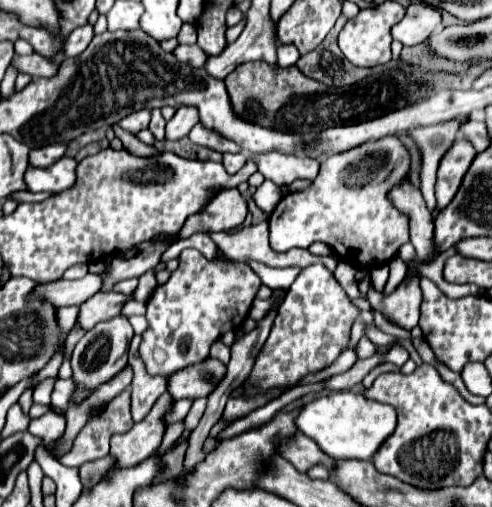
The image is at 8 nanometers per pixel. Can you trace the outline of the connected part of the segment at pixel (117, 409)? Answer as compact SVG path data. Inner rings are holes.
M126 390L110 400L106 410L98 418L90 420L86 428L82 428L82 432L74 440L72 450L68 454L62 454L58 462L68 468L78 468L84 462L106 456L110 436L130 430L132 424L134 422L130 416L130 392Z

